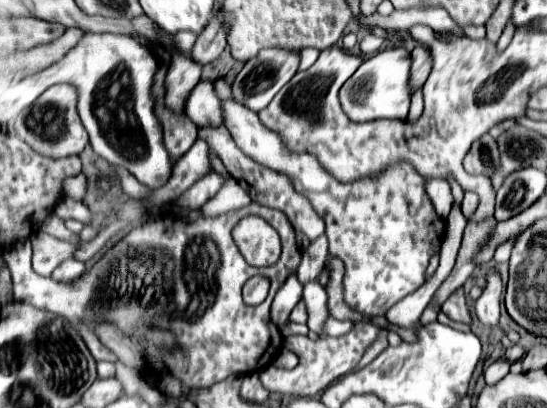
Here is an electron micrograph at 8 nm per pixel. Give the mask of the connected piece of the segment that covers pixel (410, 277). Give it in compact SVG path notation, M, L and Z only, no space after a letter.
M222 101L224 113L226 113L226 129L230 129L236 145L252 157L256 163L264 167L272 167L274 171L282 171L292 183L294 189L302 195L306 195L312 203L312 207L318 211L318 215L326 223L326 235L330 241L330 255L338 257L346 265L344 275L344 299L346 303L364 315L384 315L394 303L404 299L406 295L414 293L424 281L426 281L426 267L430 261L430 255L440 249L442 233L444 233L444 221L436 215L426 191L424 191L424 177L414 171L408 163L396 163L386 169L386 175L378 177L366 177L352 183L342 183L334 179L328 171L322 171L322 165L314 155L310 153L296 153L290 151L284 145L284 139L262 127L258 113L238 105L236 101Z

